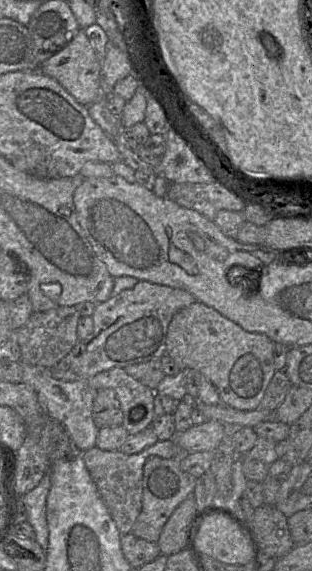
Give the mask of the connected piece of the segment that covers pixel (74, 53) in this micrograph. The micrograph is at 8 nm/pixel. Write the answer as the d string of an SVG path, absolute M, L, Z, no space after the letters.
M81 29L73 39L51 58L40 66L40 71L57 80L82 105L89 106L101 96L100 71L101 61L86 36L85 29Z

